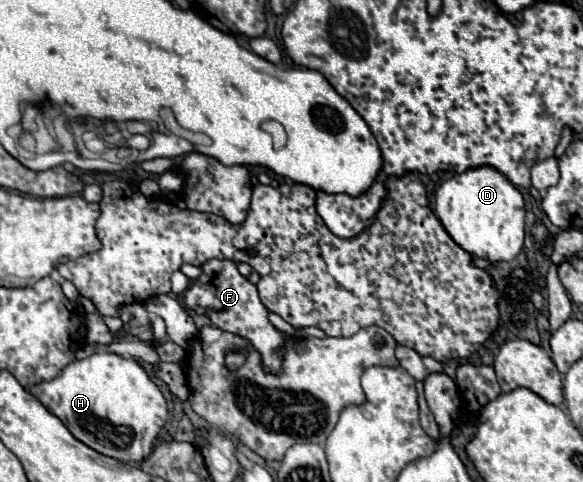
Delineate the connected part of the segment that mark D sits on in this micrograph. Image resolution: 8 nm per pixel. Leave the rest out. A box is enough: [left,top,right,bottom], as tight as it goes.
[435,168,525,262]

